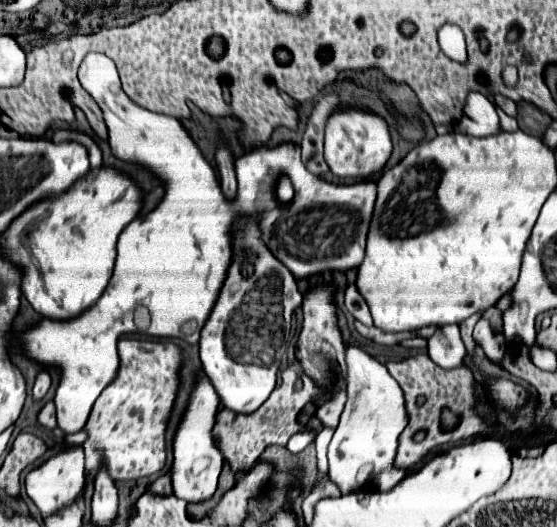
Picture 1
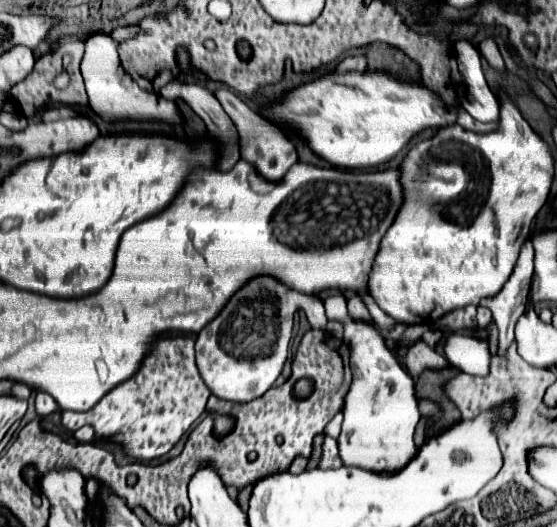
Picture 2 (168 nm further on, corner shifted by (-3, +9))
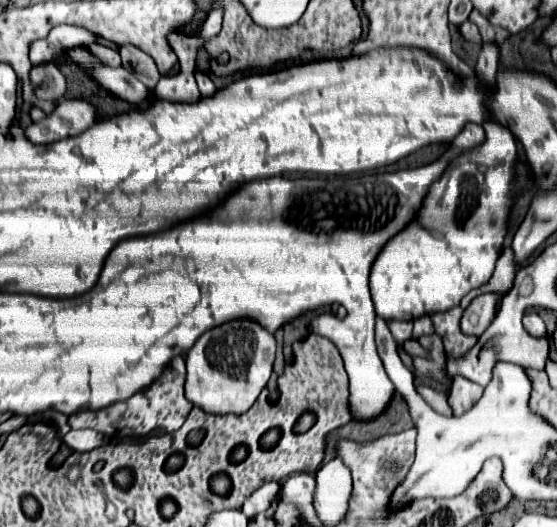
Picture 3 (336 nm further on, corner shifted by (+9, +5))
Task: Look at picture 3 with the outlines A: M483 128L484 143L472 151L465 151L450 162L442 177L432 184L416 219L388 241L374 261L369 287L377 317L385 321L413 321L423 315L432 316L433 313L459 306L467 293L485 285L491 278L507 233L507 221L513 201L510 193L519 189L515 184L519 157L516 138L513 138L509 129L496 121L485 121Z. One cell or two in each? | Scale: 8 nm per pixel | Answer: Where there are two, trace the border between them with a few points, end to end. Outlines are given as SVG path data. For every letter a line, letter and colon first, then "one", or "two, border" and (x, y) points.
A: one

